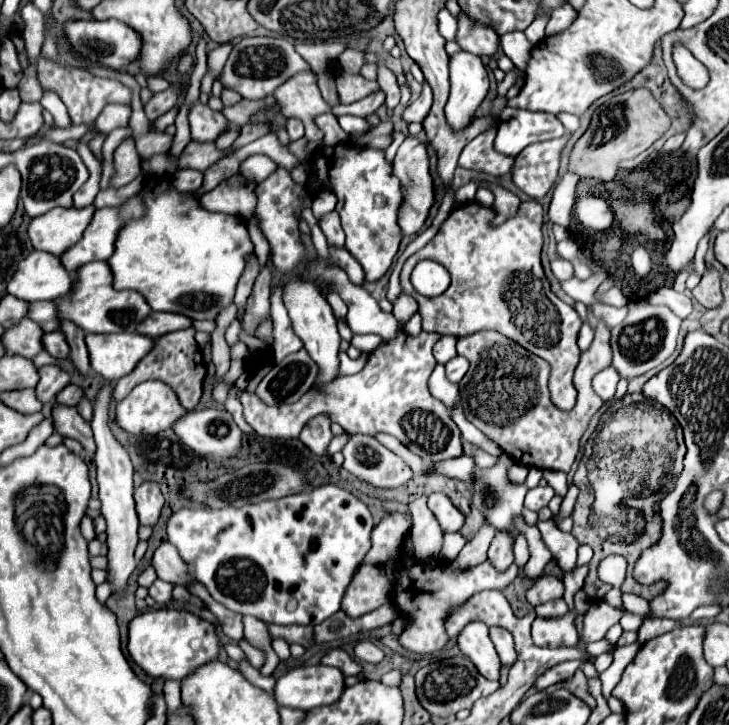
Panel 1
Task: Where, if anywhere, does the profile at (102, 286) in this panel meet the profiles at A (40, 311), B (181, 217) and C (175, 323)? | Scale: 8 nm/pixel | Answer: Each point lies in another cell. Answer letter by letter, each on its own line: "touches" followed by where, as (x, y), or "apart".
A: touches (57, 310)
B: touches (128, 289)
C: touches (144, 320)

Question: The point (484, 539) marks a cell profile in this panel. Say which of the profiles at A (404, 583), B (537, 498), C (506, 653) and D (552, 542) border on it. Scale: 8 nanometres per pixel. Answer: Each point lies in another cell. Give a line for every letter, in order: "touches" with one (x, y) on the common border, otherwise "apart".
A: touches (466, 570)
B: apart
C: apart
D: apart

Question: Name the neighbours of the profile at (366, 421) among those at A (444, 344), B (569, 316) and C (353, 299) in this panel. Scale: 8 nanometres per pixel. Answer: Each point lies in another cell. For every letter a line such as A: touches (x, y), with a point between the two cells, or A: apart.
A: touches (432, 350)
B: touches (431, 332)
C: touches (395, 333)

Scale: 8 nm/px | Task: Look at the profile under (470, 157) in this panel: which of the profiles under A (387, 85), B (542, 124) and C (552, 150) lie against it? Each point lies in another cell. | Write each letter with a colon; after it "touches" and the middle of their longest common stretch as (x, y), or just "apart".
A: apart
B: touches (494, 140)
C: touches (513, 164)

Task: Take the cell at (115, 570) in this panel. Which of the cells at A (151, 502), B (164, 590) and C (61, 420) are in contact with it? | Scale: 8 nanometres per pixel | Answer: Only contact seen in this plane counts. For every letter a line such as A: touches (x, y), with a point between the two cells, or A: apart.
A: touches (135, 505)
B: apart
C: touches (93, 438)

